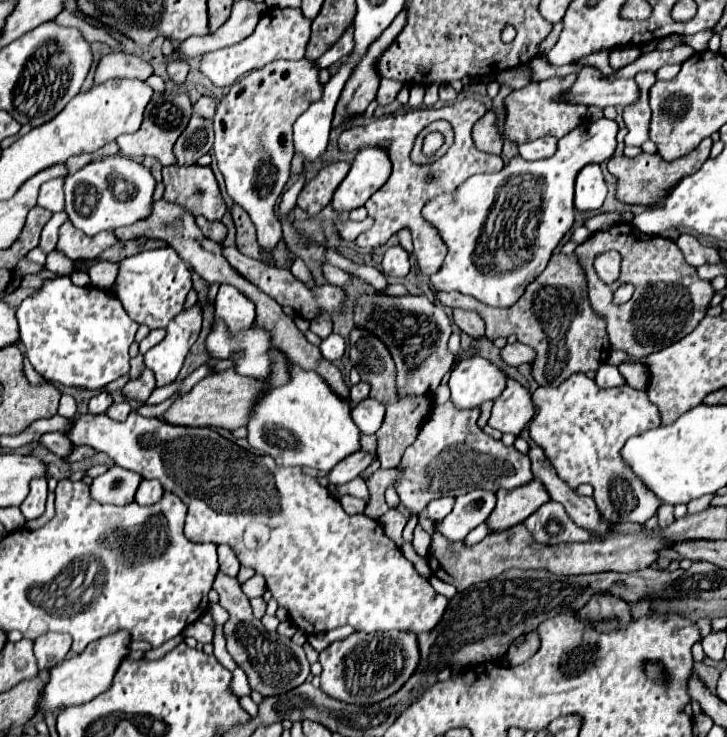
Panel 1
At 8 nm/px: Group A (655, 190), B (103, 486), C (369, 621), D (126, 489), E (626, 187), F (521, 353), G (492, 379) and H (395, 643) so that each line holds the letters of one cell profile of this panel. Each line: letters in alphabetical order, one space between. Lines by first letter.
A E
B D
C
F
G
H

